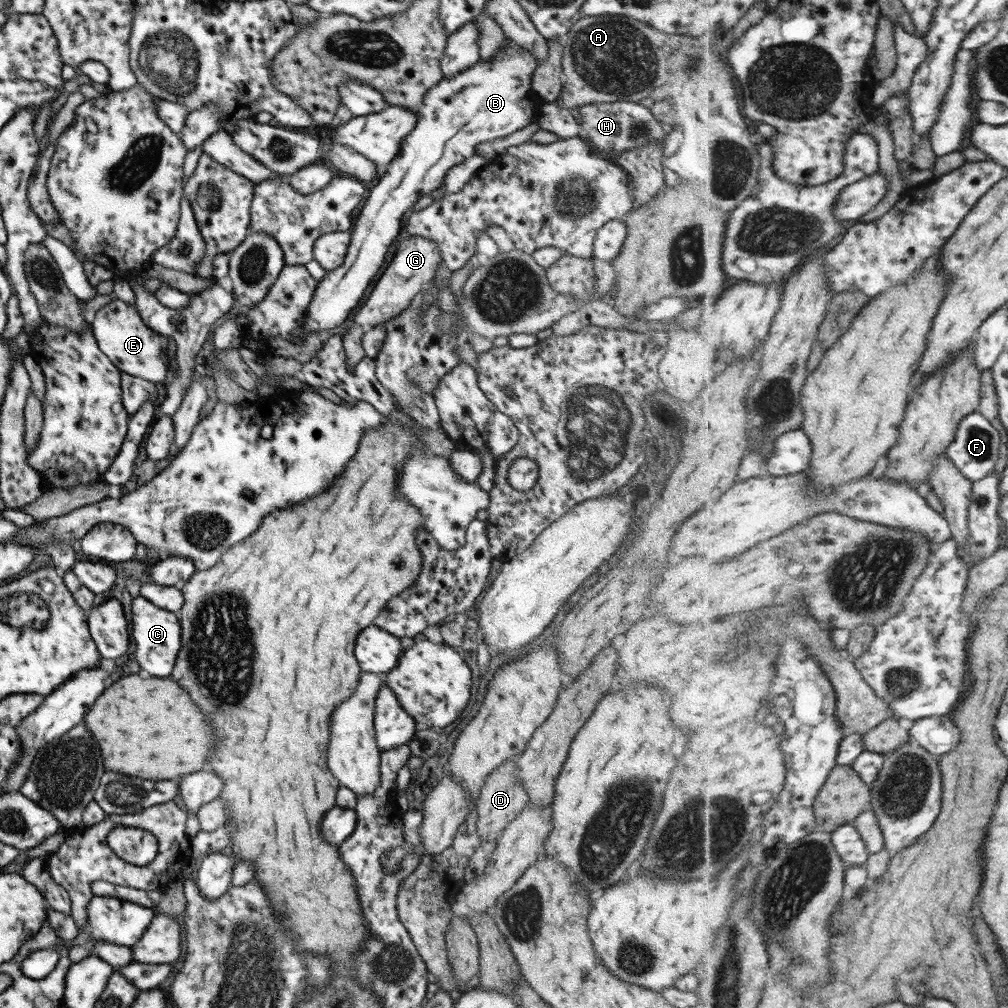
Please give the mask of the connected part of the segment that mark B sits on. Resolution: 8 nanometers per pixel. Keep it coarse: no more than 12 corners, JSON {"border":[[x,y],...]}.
{"border":[[503,47],[425,93],[343,263],[290,336],[346,320],[403,214],[525,115],[538,62]]}

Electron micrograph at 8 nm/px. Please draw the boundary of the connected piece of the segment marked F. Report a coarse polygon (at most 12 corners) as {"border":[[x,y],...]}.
{"border":[[978,411],[946,454],[972,481],[996,470],[1002,433]]}

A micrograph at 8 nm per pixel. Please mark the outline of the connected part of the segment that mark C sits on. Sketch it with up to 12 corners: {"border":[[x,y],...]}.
{"border":[[138,595],[131,638],[138,666],[169,676],[179,650],[175,613]]}

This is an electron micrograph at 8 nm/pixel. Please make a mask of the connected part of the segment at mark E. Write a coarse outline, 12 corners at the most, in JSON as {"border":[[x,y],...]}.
{"border":[[115,299],[89,326],[121,374],[169,380],[165,336]]}

